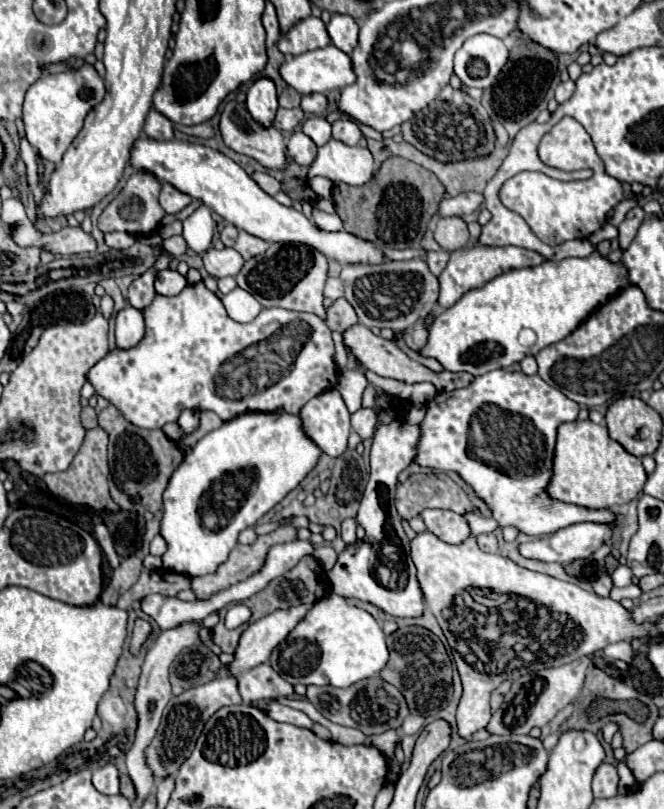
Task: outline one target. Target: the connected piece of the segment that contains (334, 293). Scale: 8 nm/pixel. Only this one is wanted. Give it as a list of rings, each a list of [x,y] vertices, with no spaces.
[[[328,279],[326,281],[326,289],[324,289],[324,297],[330,297],[330,299],[338,299],[344,295],[344,287],[340,283],[340,279]]]

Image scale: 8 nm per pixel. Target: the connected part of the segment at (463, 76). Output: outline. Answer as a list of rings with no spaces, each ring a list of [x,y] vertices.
[[[494,35],[470,37],[454,57],[454,73],[466,87],[486,89],[494,83],[504,63],[508,61],[508,47]]]

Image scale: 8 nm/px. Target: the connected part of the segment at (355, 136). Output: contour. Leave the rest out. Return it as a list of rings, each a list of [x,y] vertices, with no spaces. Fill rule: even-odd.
[[[334,121],[332,137],[336,141],[342,141],[344,145],[358,145],[358,141],[362,139],[362,131],[352,121]]]

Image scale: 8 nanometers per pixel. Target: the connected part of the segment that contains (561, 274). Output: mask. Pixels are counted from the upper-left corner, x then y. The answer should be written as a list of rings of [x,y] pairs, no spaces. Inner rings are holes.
[[[598,249],[582,259],[568,257],[558,263],[544,261],[538,267],[512,269],[480,289],[468,291],[454,307],[444,309],[430,325],[428,343],[420,353],[436,357],[448,371],[468,371],[474,377],[492,369],[502,369],[570,335],[600,303],[606,303],[624,287],[628,287],[628,269],[622,261],[614,263],[600,255]],[[524,327],[536,333],[536,343],[530,347],[518,341],[518,333]],[[484,345],[492,345],[494,353],[490,351],[486,359],[472,363],[468,359],[470,353]]]

